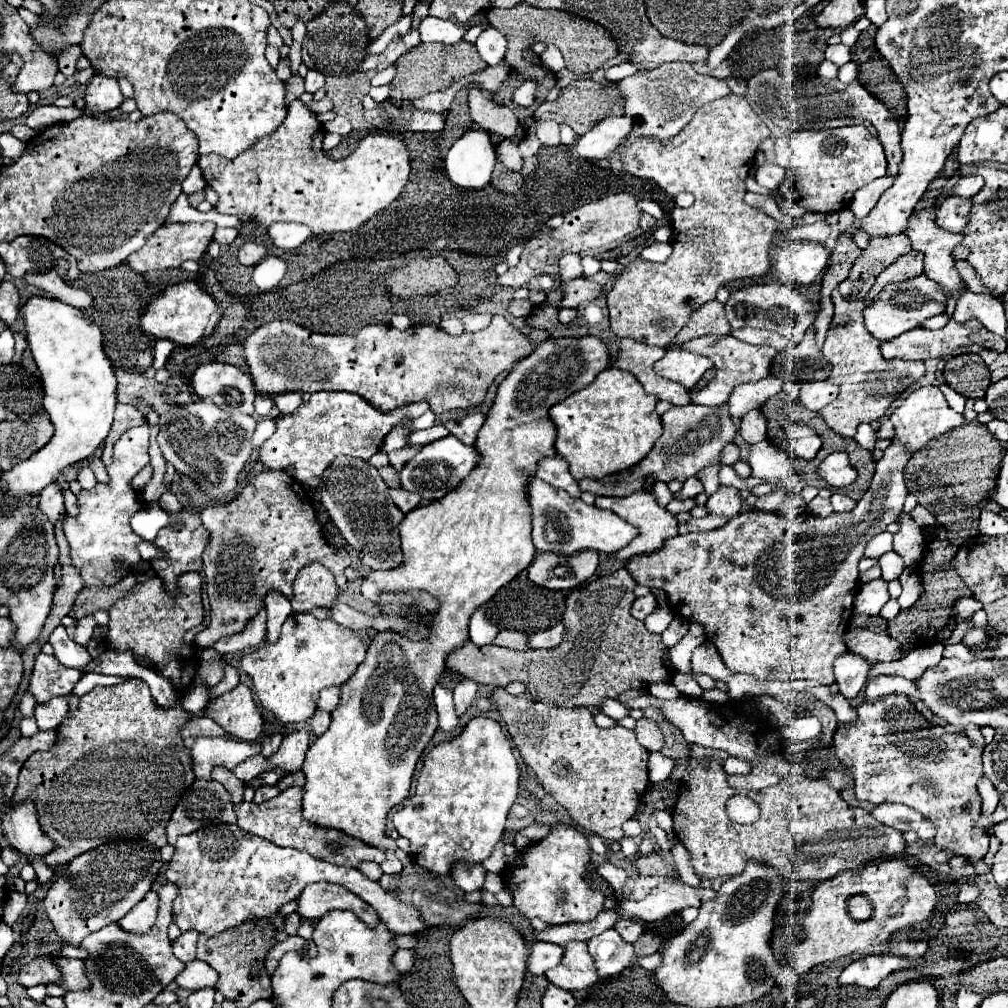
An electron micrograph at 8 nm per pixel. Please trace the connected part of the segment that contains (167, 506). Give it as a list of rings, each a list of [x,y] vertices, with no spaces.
[[[167,490],[159,499],[158,504],[162,509],[170,512],[181,511],[183,506],[177,496],[170,490]]]

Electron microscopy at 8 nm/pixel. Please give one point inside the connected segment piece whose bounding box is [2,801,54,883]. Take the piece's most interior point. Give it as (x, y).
(20, 823)

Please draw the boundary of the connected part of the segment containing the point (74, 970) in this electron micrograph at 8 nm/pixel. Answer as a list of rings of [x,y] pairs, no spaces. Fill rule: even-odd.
[[[54,957],[56,967],[60,969],[60,981],[46,985],[48,995],[58,995],[62,997],[66,991],[74,989],[86,989],[88,979],[84,975],[84,963],[80,959],[68,959],[68,957]]]

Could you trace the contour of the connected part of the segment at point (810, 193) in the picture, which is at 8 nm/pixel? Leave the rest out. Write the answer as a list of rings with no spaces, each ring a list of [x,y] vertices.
[[[864,125],[822,129],[822,131],[794,131],[788,135],[788,157],[776,155],[778,165],[786,171],[782,191],[800,207],[812,213],[836,213],[850,205],[854,191],[886,173],[886,155],[878,137]]]

